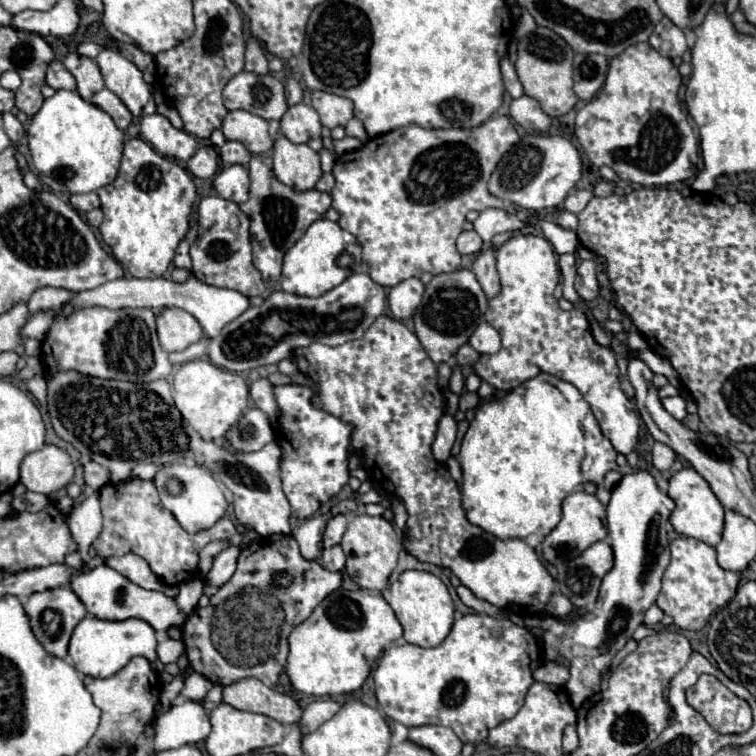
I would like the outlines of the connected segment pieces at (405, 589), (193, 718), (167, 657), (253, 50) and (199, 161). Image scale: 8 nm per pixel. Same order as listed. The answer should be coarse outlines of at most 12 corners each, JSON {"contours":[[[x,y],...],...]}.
{"contours":[[[407,570],[389,588],[409,644],[439,646],[453,600],[431,572]],[[193,700],[155,720],[155,752],[205,740],[205,708]],[[165,638],[157,646],[163,664],[177,662],[183,642]],[[257,38],[247,40],[245,70],[269,74],[267,54]],[[201,146],[187,168],[199,178],[213,178],[219,154]]]}

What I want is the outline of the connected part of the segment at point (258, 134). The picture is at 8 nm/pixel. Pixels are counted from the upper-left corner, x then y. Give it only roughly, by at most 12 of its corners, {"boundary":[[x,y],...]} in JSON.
{"boundary":[[233,110],[223,120],[227,140],[251,154],[273,148],[269,124],[261,116]]}

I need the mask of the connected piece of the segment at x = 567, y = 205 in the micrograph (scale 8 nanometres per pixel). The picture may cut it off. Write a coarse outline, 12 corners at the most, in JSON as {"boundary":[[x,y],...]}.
{"boundary":[[573,190],[565,198],[563,208],[579,214],[587,206],[593,192]]}

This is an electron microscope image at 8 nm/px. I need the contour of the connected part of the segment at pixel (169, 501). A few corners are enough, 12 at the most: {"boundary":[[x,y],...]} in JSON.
{"boundary":[[165,466],[155,486],[189,534],[227,510],[221,484],[201,466]]}

